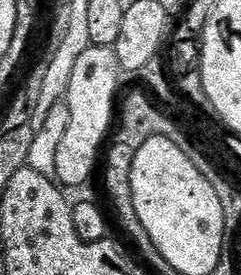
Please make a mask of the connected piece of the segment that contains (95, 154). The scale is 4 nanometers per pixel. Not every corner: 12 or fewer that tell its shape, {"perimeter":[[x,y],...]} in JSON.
{"perimeter":[[111,46],[78,57],[57,154],[61,187],[97,173],[122,71]]}

